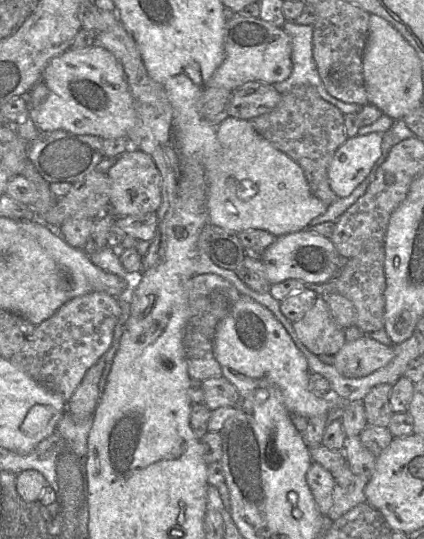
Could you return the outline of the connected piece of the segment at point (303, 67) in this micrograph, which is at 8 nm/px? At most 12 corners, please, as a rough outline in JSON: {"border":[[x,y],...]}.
{"border":[[287,20],[292,72],[273,84],[284,94],[301,85],[316,89],[344,115],[363,106],[345,103],[325,89],[313,57],[313,25]]}

